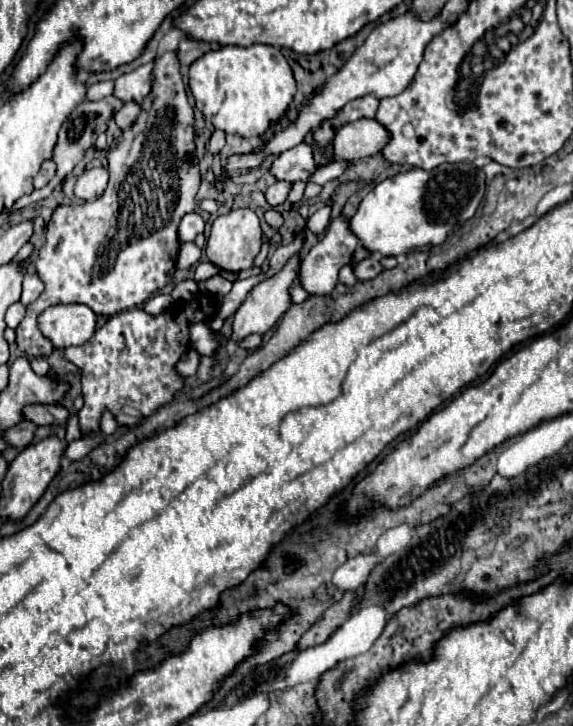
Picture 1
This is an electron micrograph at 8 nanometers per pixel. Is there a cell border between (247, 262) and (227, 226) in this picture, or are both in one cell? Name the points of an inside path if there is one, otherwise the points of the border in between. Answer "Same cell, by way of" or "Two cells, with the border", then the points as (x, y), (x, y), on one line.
Same cell, by way of (245, 263), (230, 246)

